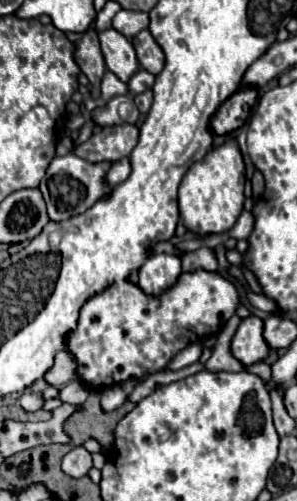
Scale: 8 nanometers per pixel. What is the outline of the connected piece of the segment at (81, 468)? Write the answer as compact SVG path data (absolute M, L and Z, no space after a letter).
M83 446L73 448L69 454L63 456L63 462L61 462L61 470L71 478L83 478L91 466L93 466L91 454Z

